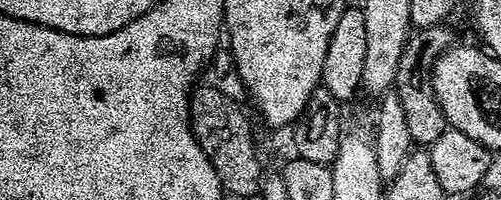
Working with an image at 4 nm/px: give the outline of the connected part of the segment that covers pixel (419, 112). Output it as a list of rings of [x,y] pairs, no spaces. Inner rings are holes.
[[[438,24],[426,26],[410,33],[409,41],[403,48],[403,56],[399,56],[395,92],[401,98],[403,116],[407,118],[407,132],[411,132],[411,140],[421,148],[427,148],[435,140],[439,140],[439,136],[447,128],[443,112],[439,108],[437,98],[433,95],[433,83],[429,79],[438,54],[448,50],[451,45],[447,27],[448,25]]]

